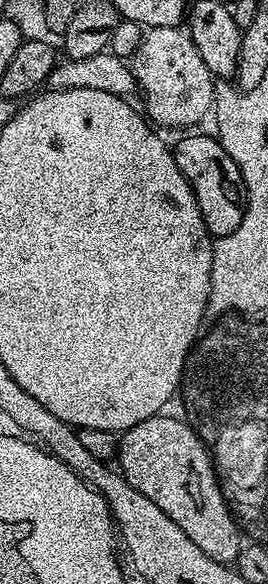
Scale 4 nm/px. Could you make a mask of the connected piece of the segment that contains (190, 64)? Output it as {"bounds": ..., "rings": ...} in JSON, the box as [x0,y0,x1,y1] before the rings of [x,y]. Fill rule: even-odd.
{"bounds":[131,27,215,130],"rings":[[[184,27],[148,29],[141,37],[139,50],[131,57],[131,67],[137,79],[139,96],[145,99],[144,115],[158,129],[189,130],[192,124],[199,123],[208,112],[210,115],[214,111],[215,78],[211,70],[207,70],[207,62],[203,62],[199,50],[195,50],[195,42]]]}

